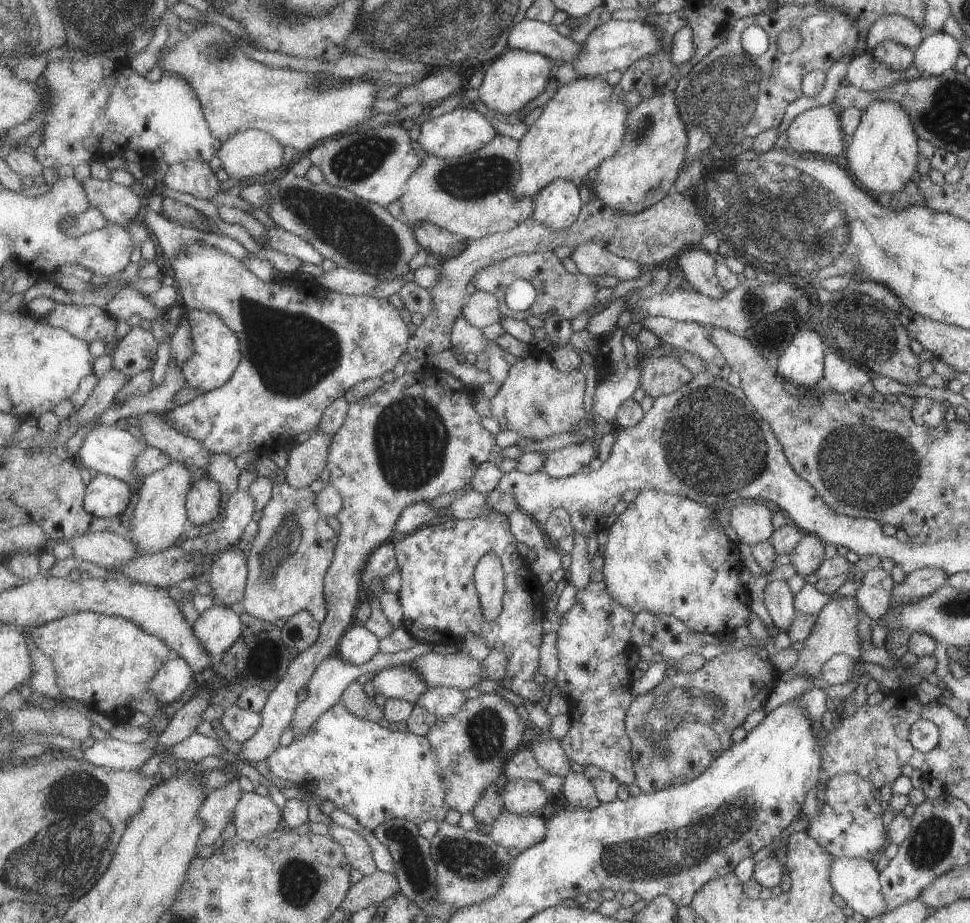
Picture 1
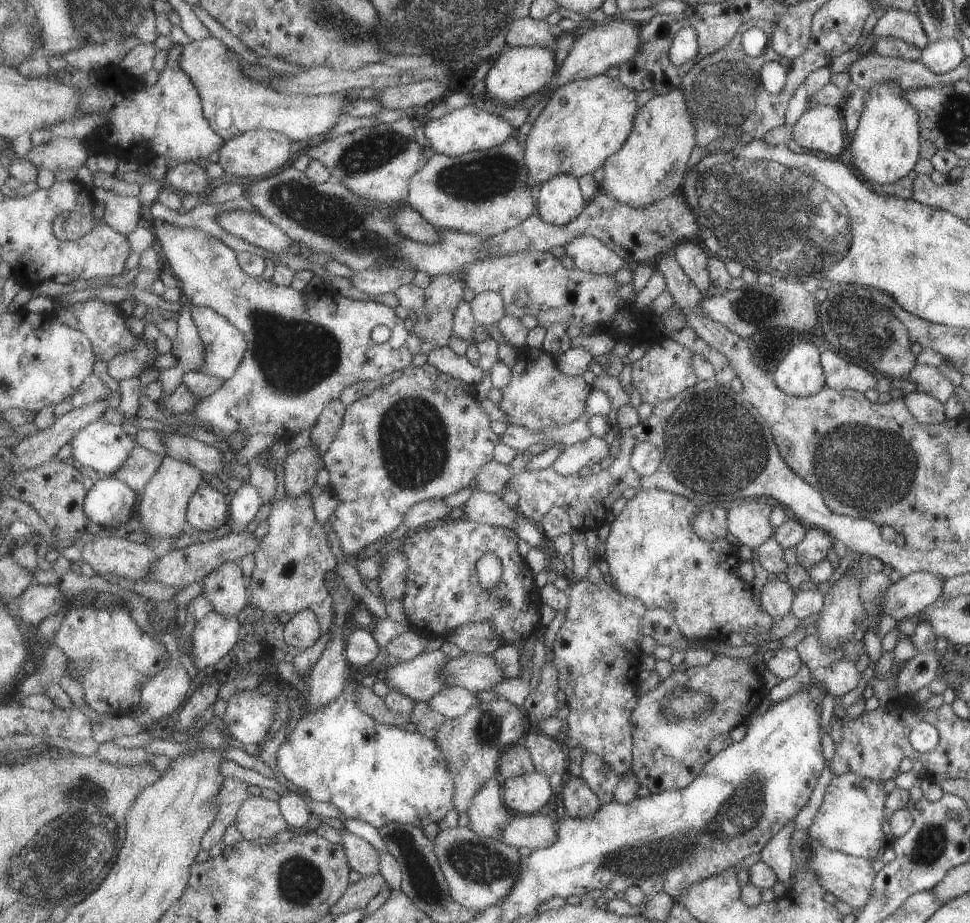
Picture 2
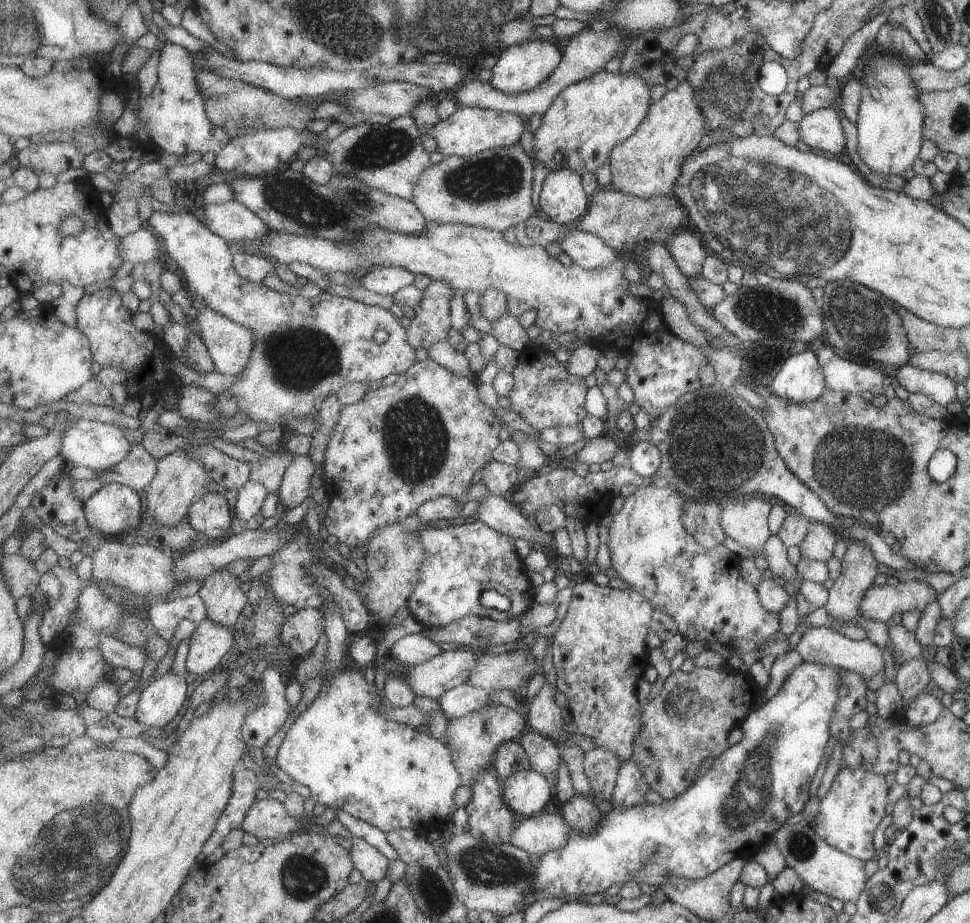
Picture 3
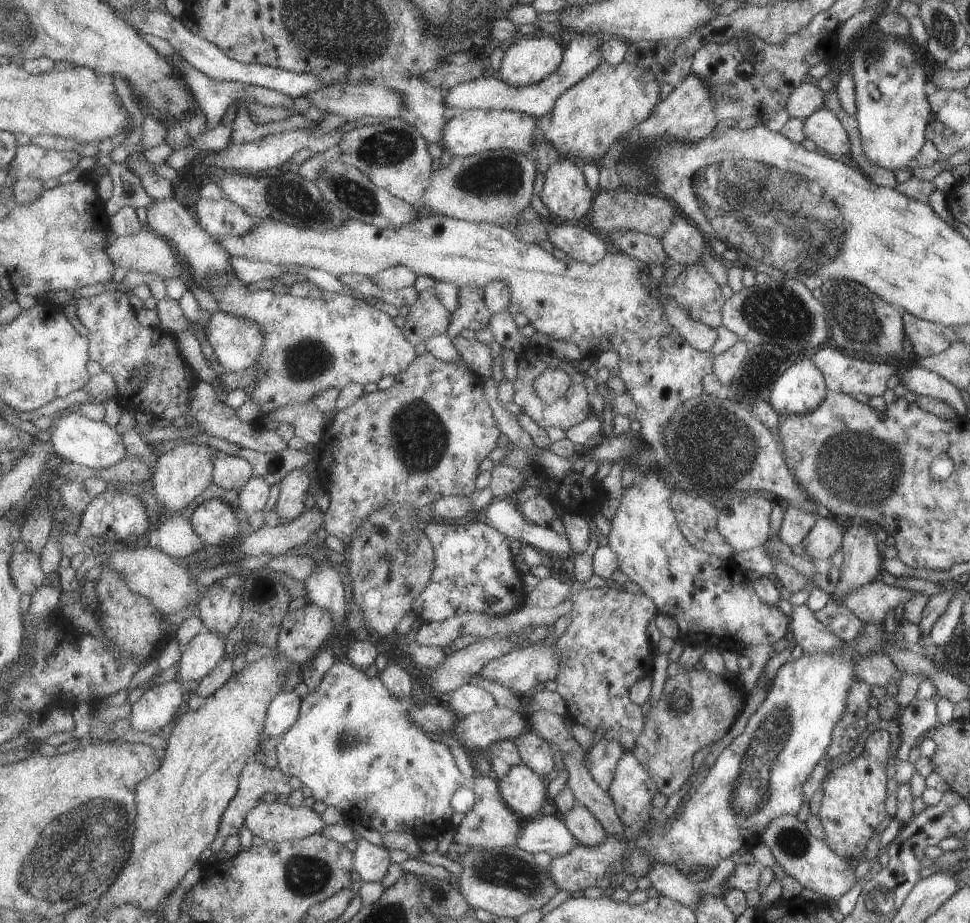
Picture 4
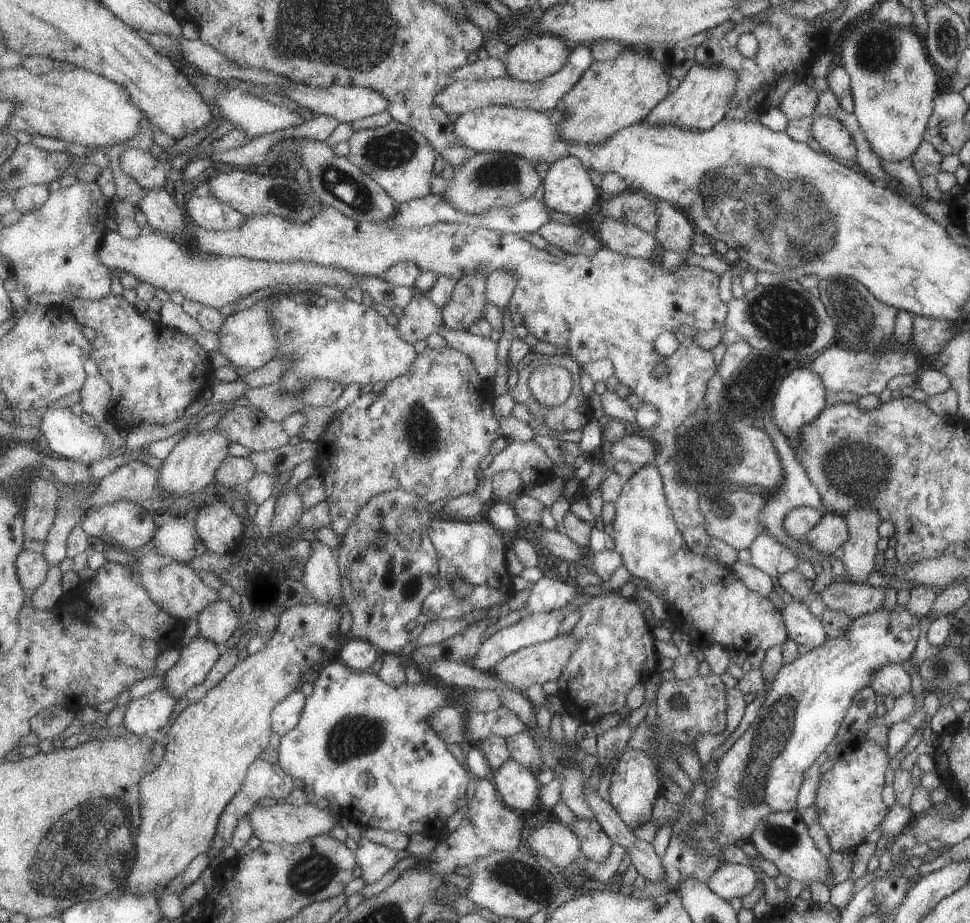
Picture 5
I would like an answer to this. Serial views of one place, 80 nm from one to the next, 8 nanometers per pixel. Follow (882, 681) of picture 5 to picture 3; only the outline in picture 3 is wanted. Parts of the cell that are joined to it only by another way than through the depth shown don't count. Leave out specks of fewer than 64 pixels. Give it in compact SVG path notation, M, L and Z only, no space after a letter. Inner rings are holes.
M807 626L794 650L801 656L803 662L834 666L837 669L843 668L850 672L857 672L865 681L869 681L875 674L884 670L881 650L873 643L867 639L849 640L849 638L824 626Z

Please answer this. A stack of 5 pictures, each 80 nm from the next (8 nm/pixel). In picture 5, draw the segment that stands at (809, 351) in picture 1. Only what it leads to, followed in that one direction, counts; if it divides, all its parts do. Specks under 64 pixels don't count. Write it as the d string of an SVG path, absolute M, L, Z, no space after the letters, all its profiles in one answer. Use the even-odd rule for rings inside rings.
M807 366L794 368L779 384L773 396L771 418L777 424L777 428L783 432L789 445L797 442L797 438L800 438L800 430L805 425L809 425L809 422L812 422L813 418L816 418L817 414L825 408L825 400L823 400L825 386L823 384L821 376L808 370Z

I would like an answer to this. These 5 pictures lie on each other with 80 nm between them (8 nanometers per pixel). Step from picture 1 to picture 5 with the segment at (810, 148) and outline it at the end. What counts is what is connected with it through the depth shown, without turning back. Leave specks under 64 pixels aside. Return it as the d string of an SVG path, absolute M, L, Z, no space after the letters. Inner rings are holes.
M812 116L809 128L811 138L819 144L824 153L841 160L854 160L856 158L855 140L851 132L836 119L829 116Z

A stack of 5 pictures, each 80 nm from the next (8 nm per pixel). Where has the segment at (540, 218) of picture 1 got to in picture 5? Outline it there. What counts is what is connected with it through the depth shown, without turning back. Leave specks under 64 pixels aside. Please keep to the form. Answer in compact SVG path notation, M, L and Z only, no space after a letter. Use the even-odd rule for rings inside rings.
M575 156L555 162L544 178L543 201L556 215L563 213L580 220L600 196L589 170Z

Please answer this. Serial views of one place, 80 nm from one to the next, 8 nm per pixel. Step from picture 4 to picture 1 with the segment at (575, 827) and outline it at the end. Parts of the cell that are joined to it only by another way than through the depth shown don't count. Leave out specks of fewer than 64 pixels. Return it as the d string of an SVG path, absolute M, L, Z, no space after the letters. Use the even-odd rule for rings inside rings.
M584 771L581 774L571 772L565 777L561 791L563 791L568 803L576 808L592 810L602 804L599 801L593 780Z

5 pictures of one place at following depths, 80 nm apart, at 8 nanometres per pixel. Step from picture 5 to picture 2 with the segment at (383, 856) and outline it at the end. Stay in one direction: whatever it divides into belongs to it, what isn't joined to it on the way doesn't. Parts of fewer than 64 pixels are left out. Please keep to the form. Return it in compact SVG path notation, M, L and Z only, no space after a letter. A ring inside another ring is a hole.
M346 829L340 835L341 844L346 850L349 865L353 870L359 872L362 877L376 876L381 872L379 870L381 854L377 852L375 846L369 844L365 838L359 838Z

